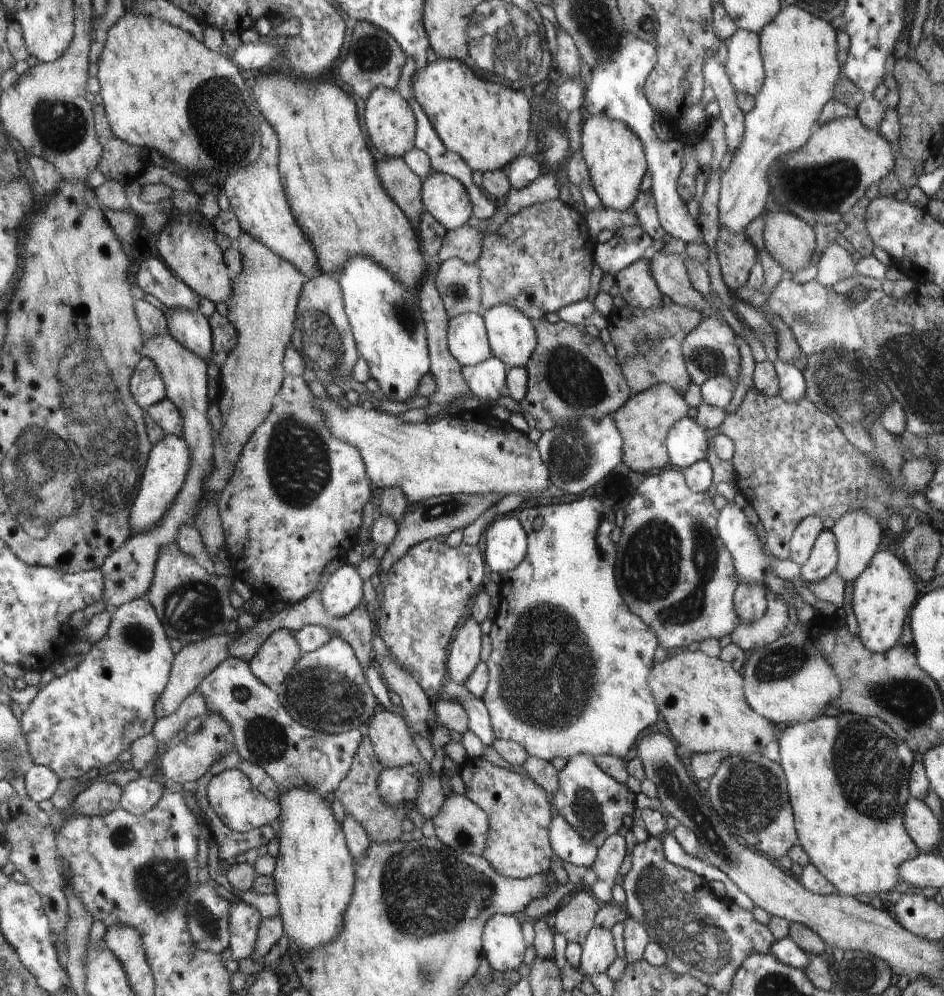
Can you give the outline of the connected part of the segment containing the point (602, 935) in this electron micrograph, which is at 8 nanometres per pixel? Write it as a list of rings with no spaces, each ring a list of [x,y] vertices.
[[[593,927],[587,933],[581,948],[579,968],[586,978],[606,973],[617,958],[611,932],[601,927]]]

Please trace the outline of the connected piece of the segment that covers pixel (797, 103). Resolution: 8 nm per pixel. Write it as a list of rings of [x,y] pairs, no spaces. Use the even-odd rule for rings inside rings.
[[[786,5],[775,21],[763,29],[762,33],[759,34],[759,42],[762,47],[763,67],[766,70],[766,82],[764,82],[763,89],[754,96],[755,104],[753,105],[753,108],[748,113],[744,114],[744,133],[741,144],[733,154],[732,162],[730,162],[730,166],[726,168],[726,172],[722,172],[722,178],[720,180],[720,200],[718,200],[719,222],[726,229],[736,233],[744,232],[757,217],[766,214],[766,211],[769,208],[766,205],[766,202],[768,202],[768,194],[770,192],[767,178],[768,169],[775,165],[775,163],[779,161],[780,157],[786,157],[796,150],[803,149],[803,147],[807,145],[810,139],[814,136],[824,106],[827,106],[827,103],[834,98],[835,87],[839,83],[838,76],[840,76],[840,72],[843,72],[843,70],[840,70],[838,62],[836,62],[836,32],[834,32],[834,28],[832,28],[832,26],[830,26],[830,24],[828,24],[824,19],[820,19],[816,15],[812,15],[798,6]]]

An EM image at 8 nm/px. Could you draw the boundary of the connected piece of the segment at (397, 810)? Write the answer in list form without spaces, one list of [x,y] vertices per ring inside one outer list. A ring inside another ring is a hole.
[[[365,734],[364,746],[360,746],[360,754],[356,754],[356,764],[352,764],[347,779],[340,782],[334,796],[344,808],[346,817],[351,817],[356,823],[359,823],[372,843],[389,844],[397,842],[401,838],[404,816],[415,806],[414,803],[405,803],[398,807],[390,807],[381,800],[381,795],[377,790],[377,779],[384,768],[376,759],[373,747],[370,737]]]

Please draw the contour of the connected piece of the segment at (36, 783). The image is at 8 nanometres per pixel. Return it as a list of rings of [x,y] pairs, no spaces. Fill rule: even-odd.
[[[34,764],[25,777],[28,796],[38,804],[52,799],[61,786],[59,775],[52,767],[45,765]]]

